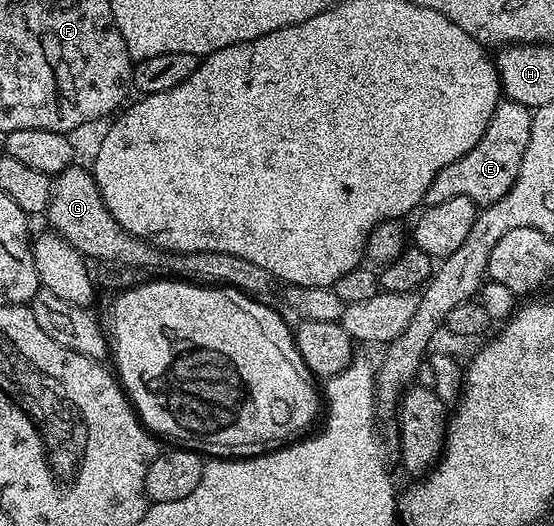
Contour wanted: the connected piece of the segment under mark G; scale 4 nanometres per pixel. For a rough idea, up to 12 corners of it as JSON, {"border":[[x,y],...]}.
{"border":[[87,166],[55,176],[47,226],[85,260],[264,297],[266,269],[169,253],[114,221]]}

